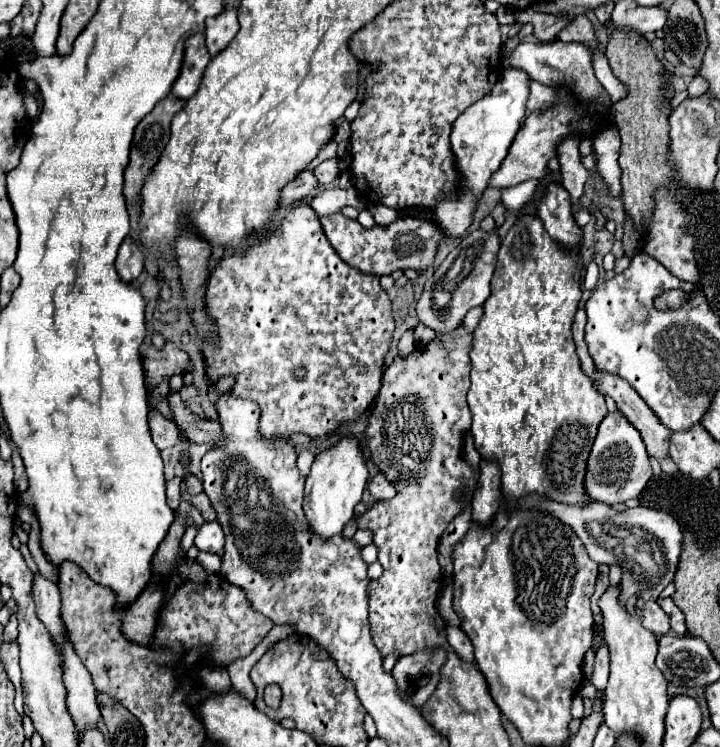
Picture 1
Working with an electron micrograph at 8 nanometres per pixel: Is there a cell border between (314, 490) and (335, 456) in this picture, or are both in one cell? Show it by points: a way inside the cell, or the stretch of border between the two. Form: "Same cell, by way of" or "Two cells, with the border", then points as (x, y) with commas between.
Same cell, by way of (332, 470)

